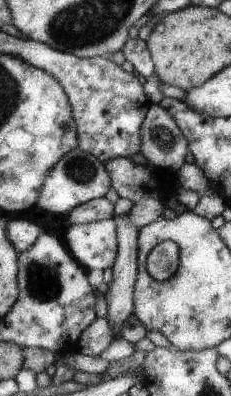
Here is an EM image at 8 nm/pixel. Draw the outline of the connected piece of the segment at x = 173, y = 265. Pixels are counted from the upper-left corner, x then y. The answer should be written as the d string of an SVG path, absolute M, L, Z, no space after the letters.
M165 242L158 244L147 259L147 270L155 280L164 282L172 278L180 268L180 248L178 244Z

